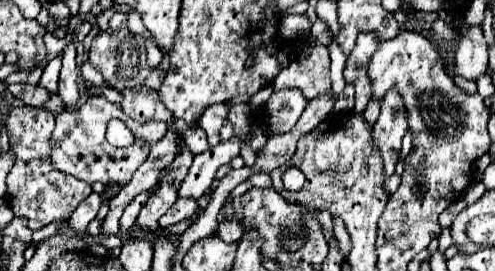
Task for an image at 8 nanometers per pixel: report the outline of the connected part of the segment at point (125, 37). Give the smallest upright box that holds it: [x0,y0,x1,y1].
[89,26,151,88]

